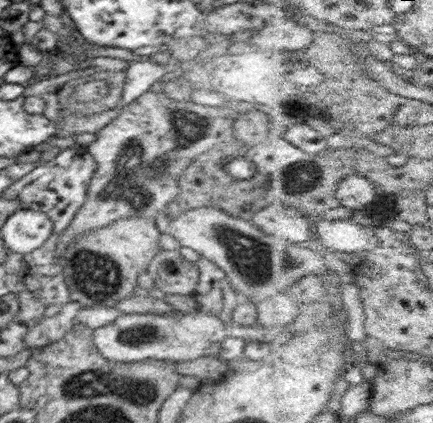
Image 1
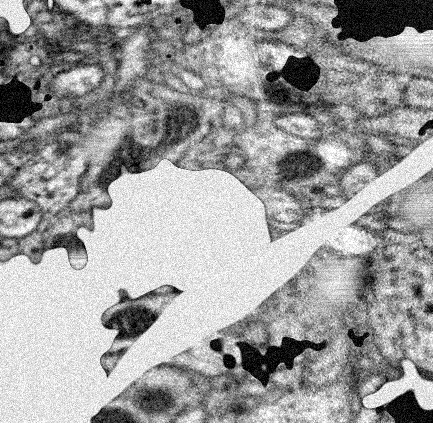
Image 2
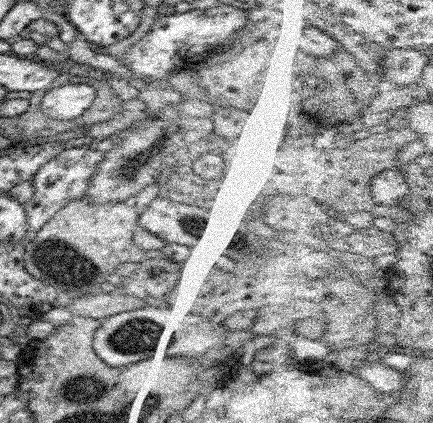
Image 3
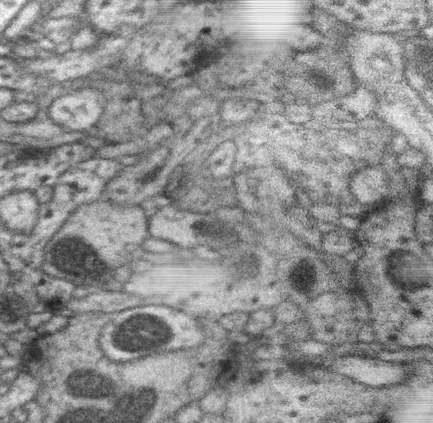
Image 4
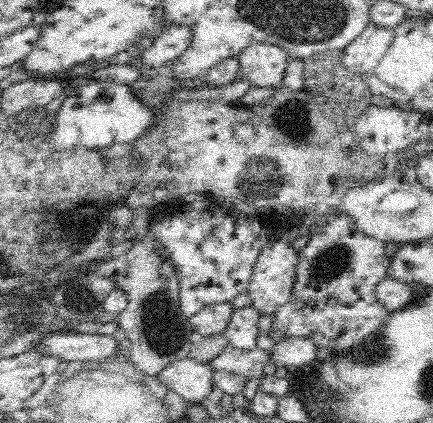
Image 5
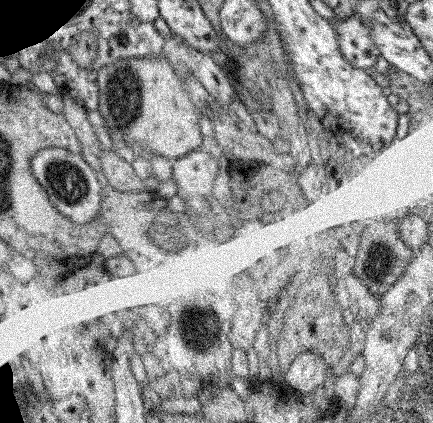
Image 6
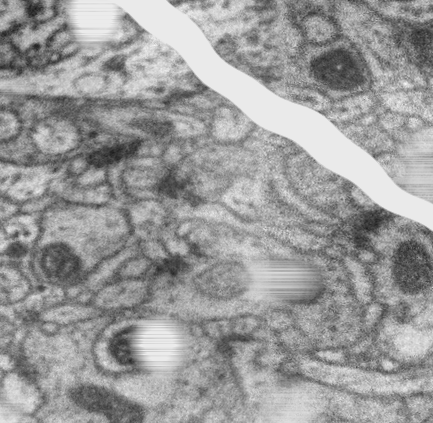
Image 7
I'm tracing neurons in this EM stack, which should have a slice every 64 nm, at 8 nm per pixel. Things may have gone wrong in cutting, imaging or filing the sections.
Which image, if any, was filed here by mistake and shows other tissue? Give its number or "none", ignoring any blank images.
5

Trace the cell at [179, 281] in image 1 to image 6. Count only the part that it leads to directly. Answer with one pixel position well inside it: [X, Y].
[123, 179]

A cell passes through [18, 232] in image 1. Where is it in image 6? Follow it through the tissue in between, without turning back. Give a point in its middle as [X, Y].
[143, 6]

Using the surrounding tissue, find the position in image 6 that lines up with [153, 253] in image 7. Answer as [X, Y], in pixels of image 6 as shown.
[165, 181]

